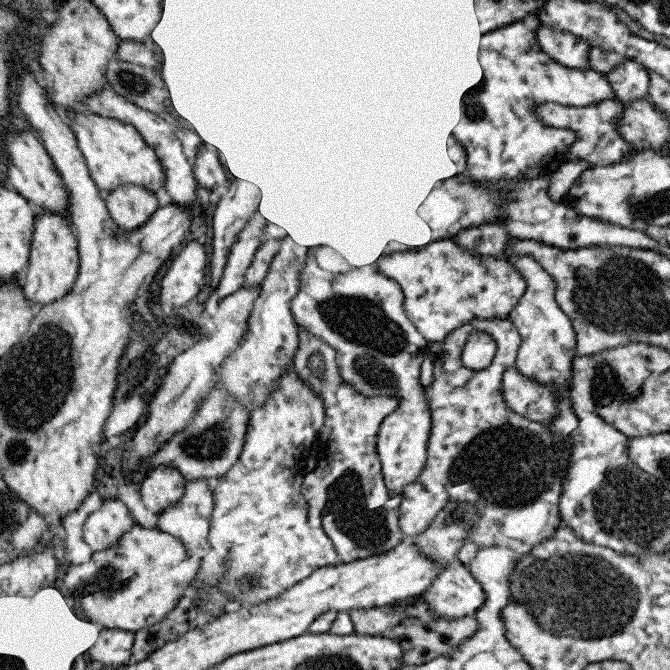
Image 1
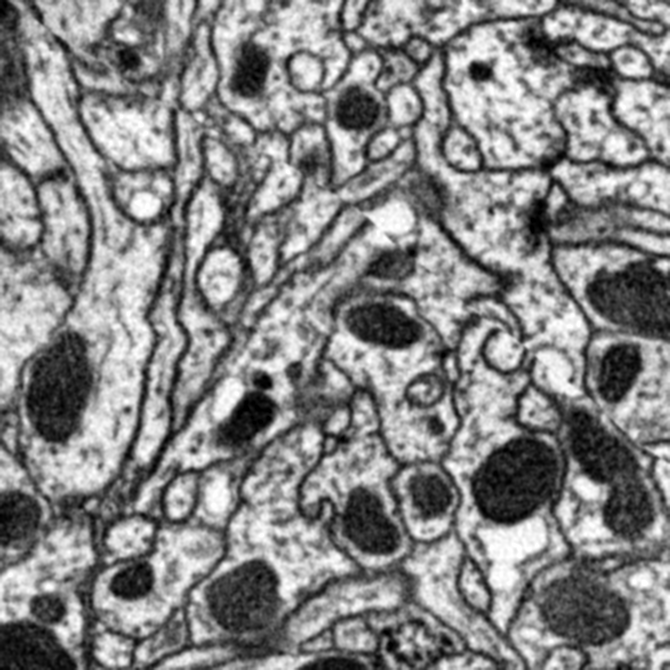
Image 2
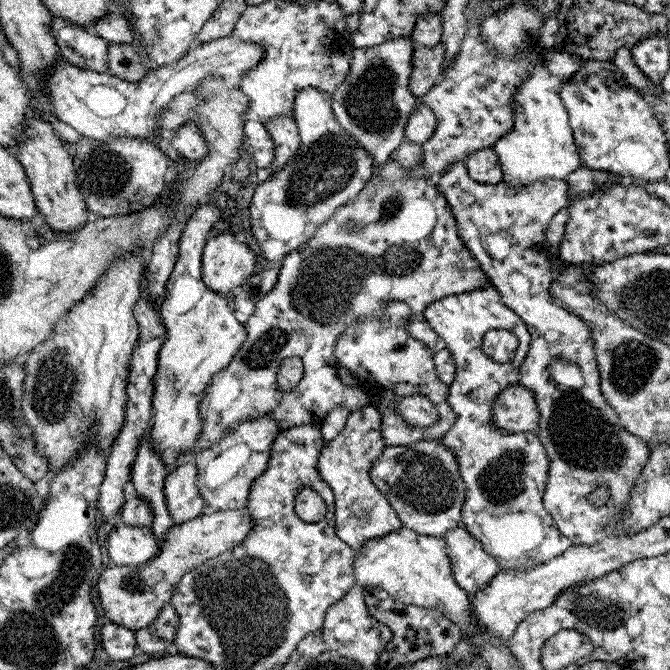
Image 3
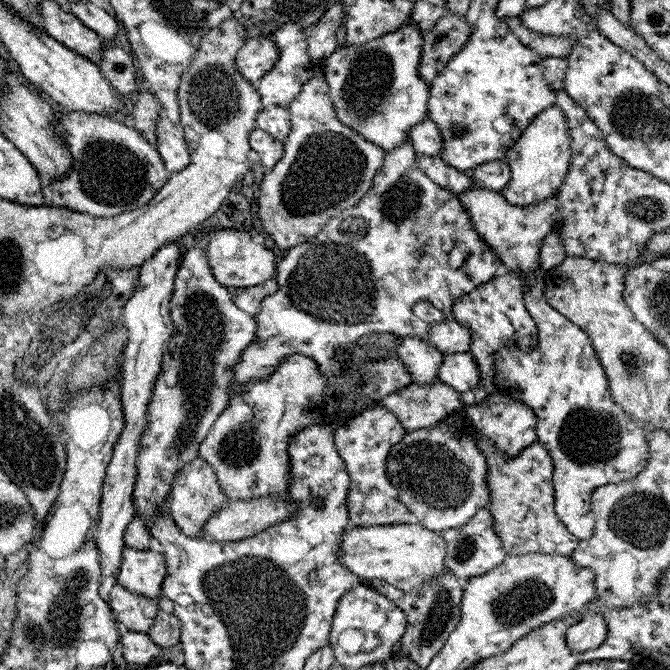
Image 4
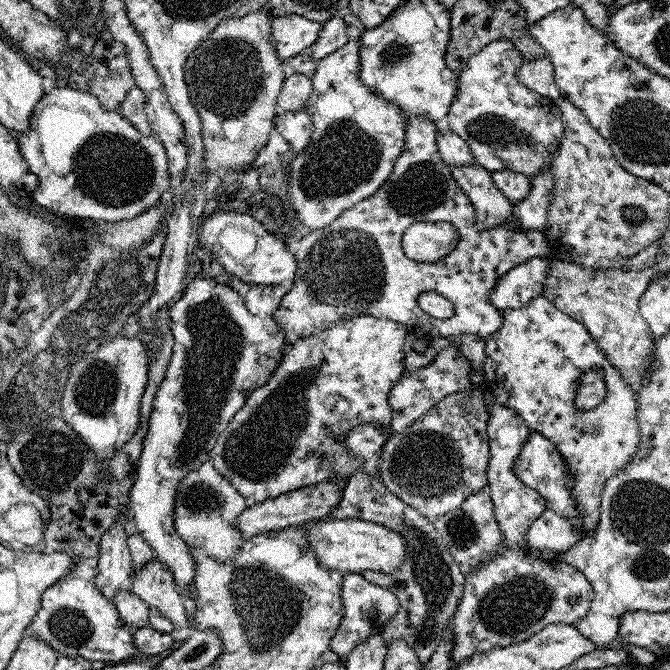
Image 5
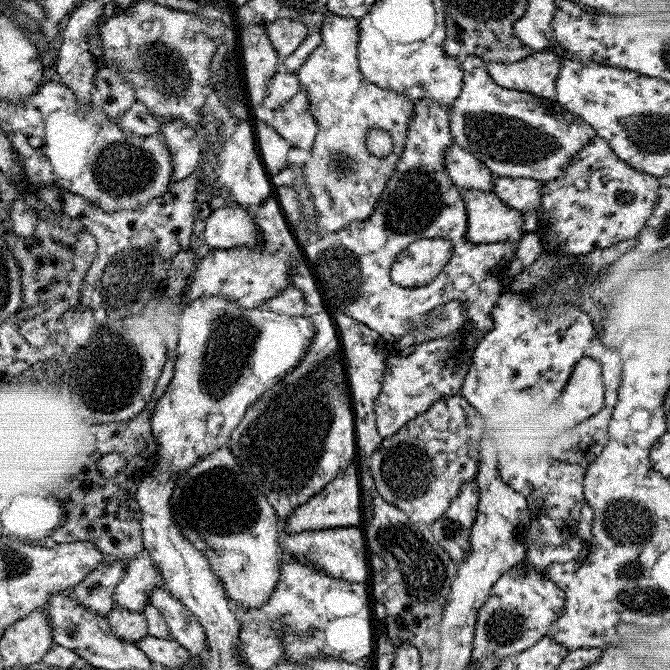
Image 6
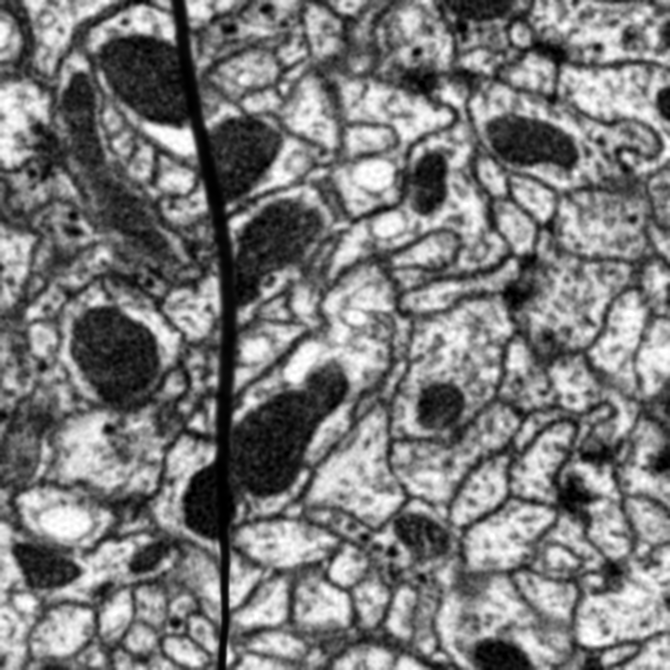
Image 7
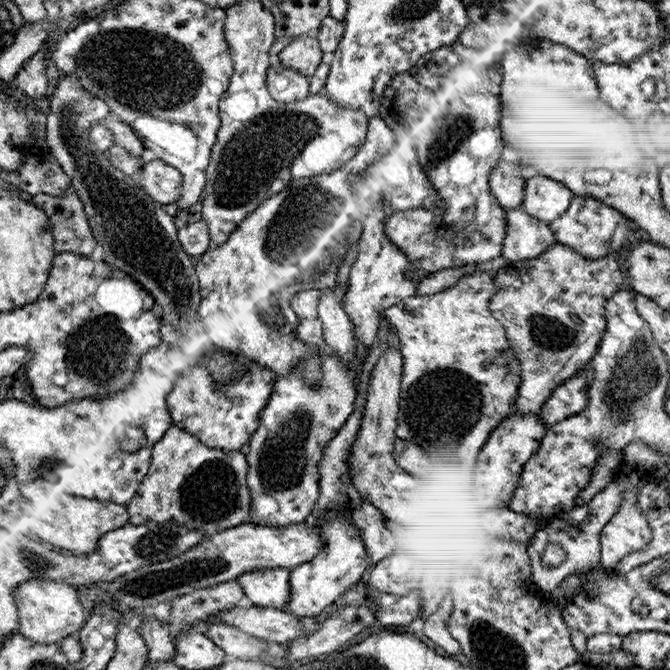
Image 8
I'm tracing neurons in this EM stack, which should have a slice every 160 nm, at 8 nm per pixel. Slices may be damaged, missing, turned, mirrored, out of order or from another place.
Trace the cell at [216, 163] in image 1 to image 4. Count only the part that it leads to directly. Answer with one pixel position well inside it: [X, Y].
[173, 148]

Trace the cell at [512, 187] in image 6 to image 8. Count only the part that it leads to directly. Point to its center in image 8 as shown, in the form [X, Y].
[549, 200]

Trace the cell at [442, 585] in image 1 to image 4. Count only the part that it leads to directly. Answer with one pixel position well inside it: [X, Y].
[475, 549]

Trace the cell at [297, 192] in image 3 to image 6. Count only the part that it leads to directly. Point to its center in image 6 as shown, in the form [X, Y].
[344, 181]

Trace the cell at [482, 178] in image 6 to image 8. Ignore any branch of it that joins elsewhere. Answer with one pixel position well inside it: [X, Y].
[508, 182]

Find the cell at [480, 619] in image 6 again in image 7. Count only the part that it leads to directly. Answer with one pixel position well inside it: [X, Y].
[553, 599]

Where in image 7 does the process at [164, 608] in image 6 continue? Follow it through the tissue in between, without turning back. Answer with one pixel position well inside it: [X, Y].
[199, 628]

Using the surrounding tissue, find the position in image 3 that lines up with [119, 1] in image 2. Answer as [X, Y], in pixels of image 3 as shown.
[127, 7]

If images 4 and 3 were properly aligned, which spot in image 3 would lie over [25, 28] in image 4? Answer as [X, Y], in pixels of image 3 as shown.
[22, 23]

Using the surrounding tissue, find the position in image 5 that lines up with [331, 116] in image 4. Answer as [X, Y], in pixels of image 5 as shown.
[346, 103]

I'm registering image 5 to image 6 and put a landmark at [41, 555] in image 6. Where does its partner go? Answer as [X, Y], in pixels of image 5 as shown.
[52, 558]

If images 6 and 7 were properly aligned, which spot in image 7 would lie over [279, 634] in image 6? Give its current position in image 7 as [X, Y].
[243, 623]

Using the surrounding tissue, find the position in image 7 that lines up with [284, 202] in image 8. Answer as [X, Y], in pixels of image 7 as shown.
[267, 210]

